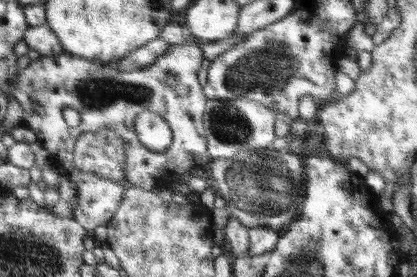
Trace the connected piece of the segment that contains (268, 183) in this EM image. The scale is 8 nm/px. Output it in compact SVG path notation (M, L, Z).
M272 145L262 149L244 150L231 158L212 160L209 167L210 182L216 185L216 194L226 200L225 209L247 228L269 228L276 232L288 227L300 213L300 202L304 193L305 167L301 156L277 151Z

